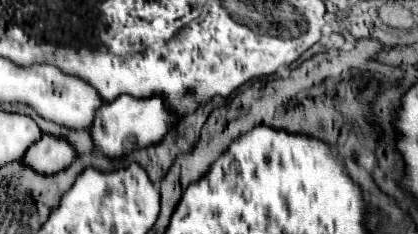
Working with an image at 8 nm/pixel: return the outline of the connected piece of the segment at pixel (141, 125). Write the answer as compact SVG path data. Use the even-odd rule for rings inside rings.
M127 94L115 98L113 102L105 104L91 126L91 136L99 152L103 152L109 158L119 158L131 152L131 136L135 140L135 146L145 148L151 146L169 132L169 128L175 124L175 114L171 112L171 106L163 96L151 96L151 98L131 98Z

